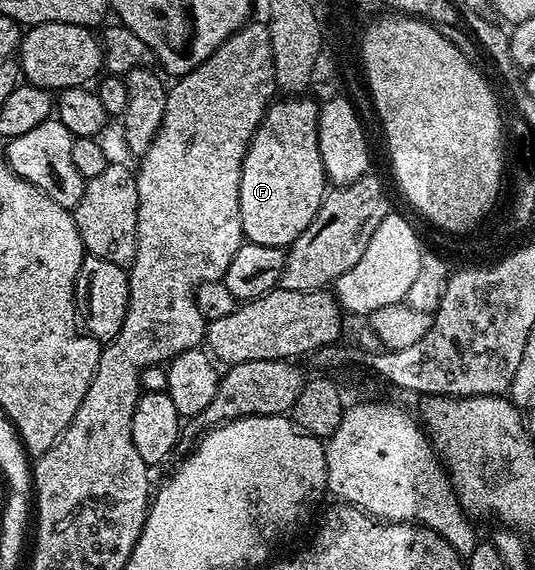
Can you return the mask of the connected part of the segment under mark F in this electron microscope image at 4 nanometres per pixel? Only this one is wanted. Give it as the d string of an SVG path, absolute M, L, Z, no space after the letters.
M282 97L282 100L279 98L271 102L246 150L240 173L240 221L243 236L256 245L289 248L296 237L300 237L300 233L304 233L304 229L312 225L312 217L316 217L326 197L328 180L321 163L318 140L319 104L302 98L306 97Z

